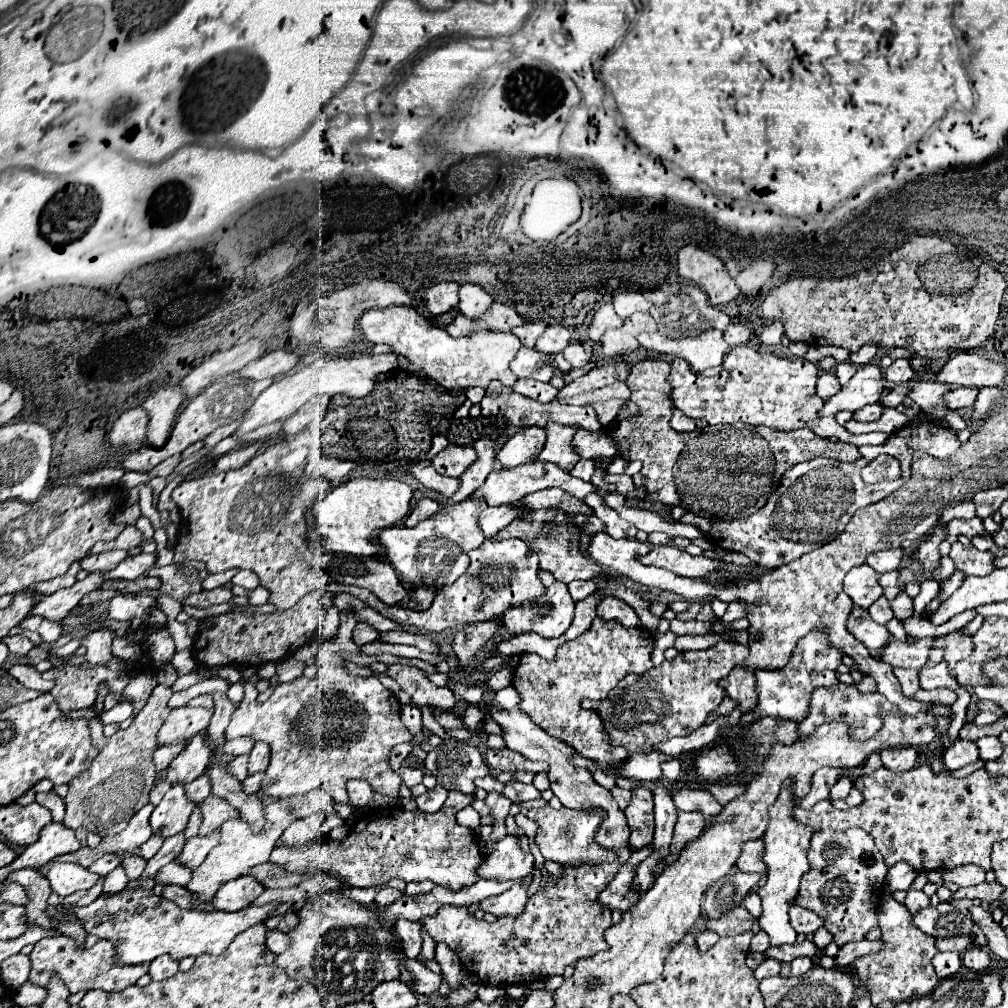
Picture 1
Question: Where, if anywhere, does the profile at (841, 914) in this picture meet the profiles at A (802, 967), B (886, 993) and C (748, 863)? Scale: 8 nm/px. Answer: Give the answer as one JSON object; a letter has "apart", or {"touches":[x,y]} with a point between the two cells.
{"A":"apart","B":{"touches":[876,909]},"C":"apart"}

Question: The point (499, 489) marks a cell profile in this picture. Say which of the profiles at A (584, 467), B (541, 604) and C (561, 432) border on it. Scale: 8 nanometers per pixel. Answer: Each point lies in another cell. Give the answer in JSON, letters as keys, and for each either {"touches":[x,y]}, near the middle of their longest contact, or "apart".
{"A":{"touches":[579,477]},"B":"apart","C":{"touches":[553,463]}}

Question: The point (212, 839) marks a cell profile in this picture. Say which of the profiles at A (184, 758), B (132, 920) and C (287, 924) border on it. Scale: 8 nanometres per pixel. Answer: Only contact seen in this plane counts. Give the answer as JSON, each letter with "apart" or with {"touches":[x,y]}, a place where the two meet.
{"A":"apart","B":{"touches":[183,844]},"C":"apart"}

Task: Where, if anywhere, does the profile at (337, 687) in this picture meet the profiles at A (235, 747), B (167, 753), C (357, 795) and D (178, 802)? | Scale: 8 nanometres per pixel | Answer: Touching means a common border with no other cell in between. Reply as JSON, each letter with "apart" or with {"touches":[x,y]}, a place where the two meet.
{"A":{"touches":[241,736]},"B":"apart","C":{"touches":[359,779]},"D":"apart"}

